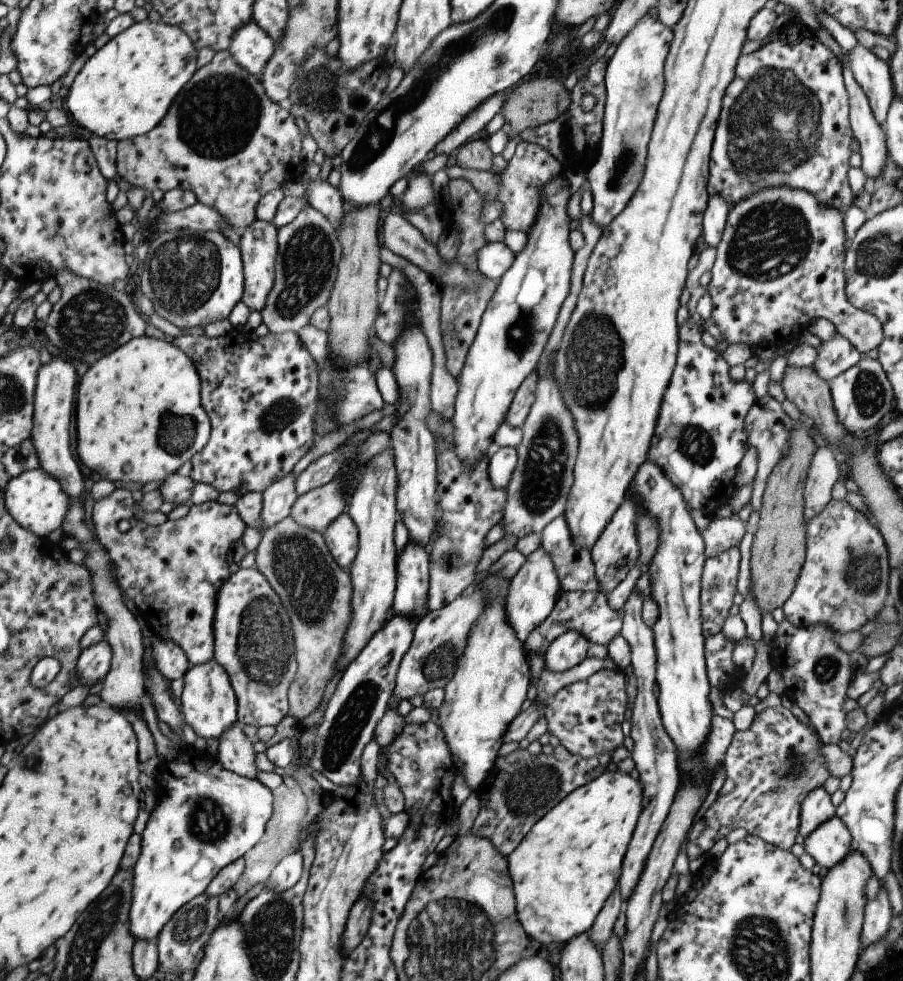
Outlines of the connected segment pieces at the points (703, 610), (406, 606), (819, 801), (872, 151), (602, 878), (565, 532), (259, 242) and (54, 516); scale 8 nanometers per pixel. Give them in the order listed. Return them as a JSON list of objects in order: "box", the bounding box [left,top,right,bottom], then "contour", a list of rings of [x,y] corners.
[{"box":[700,547,739,639],"contour":[[[731,547],[719,556],[706,559],[702,566],[700,617],[705,639],[721,633],[721,627],[729,616],[729,607],[736,592],[739,561],[738,547]]]},{"box":[393,540,428,620],"contour":[[[408,540],[396,554],[393,613],[419,620],[427,612],[428,553],[423,545]]]},{"box":[798,787,835,838],"contour":[[[823,787],[811,789],[800,804],[798,833],[805,838],[818,824],[828,819],[835,812],[830,794]]]},{"box":[840,52,887,182],"contour":[[[847,52],[840,54],[840,67],[848,96],[848,121],[861,157],[860,169],[877,182],[887,154],[884,132],[874,119],[865,93],[853,78]]]},{"box":[506,770,644,944],"contour":[[[613,770],[603,771],[597,778],[565,795],[525,833],[522,841],[506,856],[512,882],[516,917],[527,936],[539,944],[565,944],[588,931],[597,911],[615,889],[620,866],[644,799],[637,780]]]},{"box":[540,516,599,591],"contour":[[[564,516],[551,519],[540,532],[540,547],[549,555],[561,590],[599,591],[590,550],[574,545]]]},{"box":[239,219,277,313],"contour":[[[255,219],[239,232],[239,250],[244,278],[240,301],[247,306],[249,311],[259,313],[264,308],[268,292],[271,290],[274,279],[274,260],[277,254],[276,230],[271,222]]]},{"box":[4,467,69,537],"contour":[[[39,467],[23,471],[16,477],[10,477],[4,488],[6,512],[21,528],[40,537],[47,537],[49,532],[59,528],[67,512],[69,501],[60,484]]]}]

